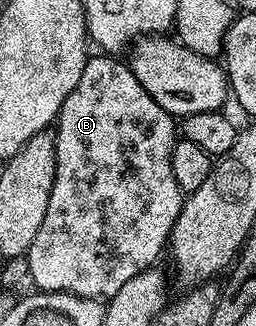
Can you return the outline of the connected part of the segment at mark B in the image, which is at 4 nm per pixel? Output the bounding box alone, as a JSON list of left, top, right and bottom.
[26,53,182,300]

